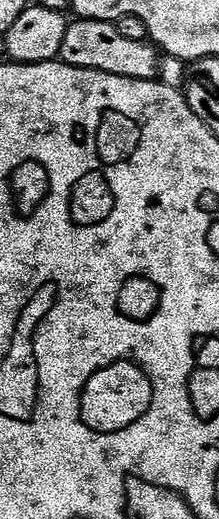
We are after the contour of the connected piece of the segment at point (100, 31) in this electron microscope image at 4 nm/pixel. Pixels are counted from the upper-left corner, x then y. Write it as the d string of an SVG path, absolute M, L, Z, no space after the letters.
M73 19L66 30L66 38L62 38L62 50L59 59L65 64L90 70L102 70L106 74L118 74L126 78L154 80L160 74L161 53L155 44L148 40L134 42L118 34L115 23L107 20Z

